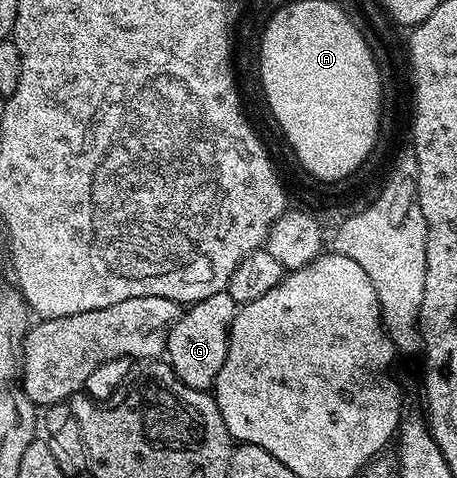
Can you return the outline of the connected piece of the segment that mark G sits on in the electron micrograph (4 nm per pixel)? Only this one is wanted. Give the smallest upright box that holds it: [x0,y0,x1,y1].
[163,291,238,390]

